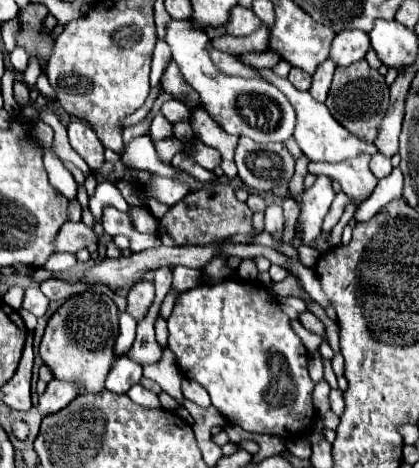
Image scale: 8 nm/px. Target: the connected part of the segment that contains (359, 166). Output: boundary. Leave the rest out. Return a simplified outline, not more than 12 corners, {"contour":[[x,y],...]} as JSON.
{"contour":[[371,155],[343,163],[309,163],[309,173],[341,183],[351,199],[329,233],[331,245],[341,243],[343,227],[377,185]]}

